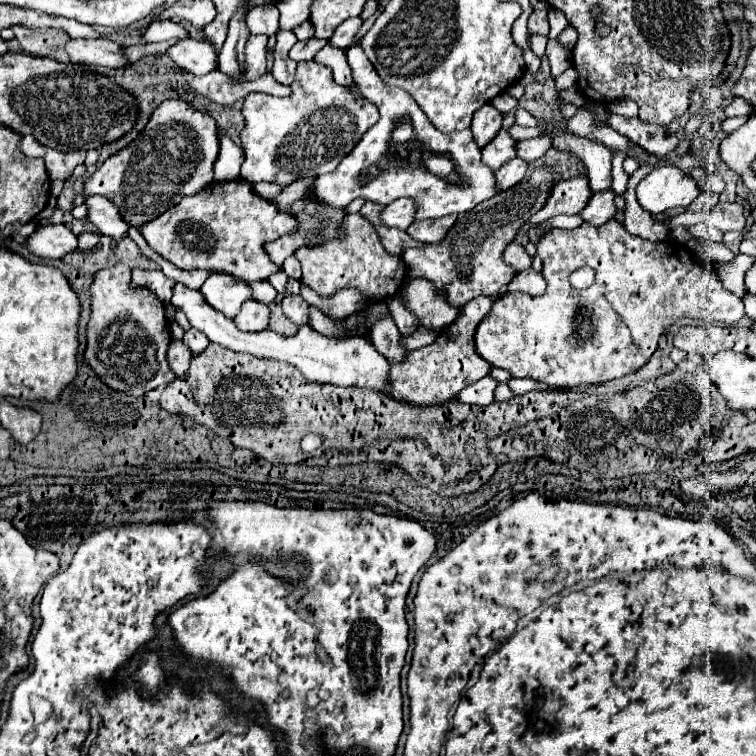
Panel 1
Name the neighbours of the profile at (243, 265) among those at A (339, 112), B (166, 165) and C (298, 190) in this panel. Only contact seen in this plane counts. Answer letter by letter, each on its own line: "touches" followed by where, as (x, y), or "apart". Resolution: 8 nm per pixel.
A: touches (245, 180)
B: touches (175, 204)
C: touches (279, 209)

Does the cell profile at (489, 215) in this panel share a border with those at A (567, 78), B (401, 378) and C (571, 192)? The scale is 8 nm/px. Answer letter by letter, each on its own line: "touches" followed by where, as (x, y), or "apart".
A: apart
B: touches (475, 298)
C: touches (543, 204)

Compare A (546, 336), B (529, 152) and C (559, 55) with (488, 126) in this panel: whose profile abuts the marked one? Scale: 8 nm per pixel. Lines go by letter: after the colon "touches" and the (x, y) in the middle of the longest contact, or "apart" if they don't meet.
A: apart
B: apart
C: apart

